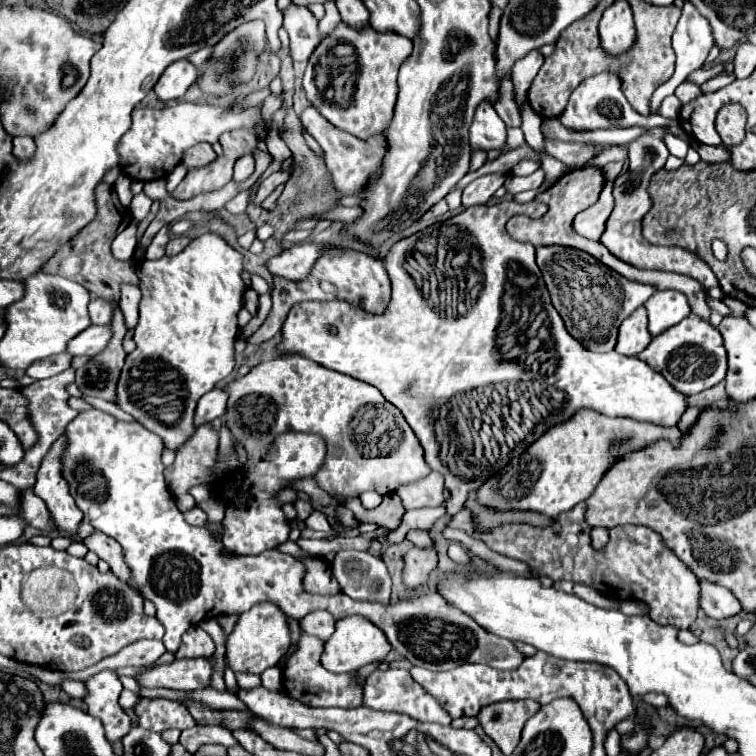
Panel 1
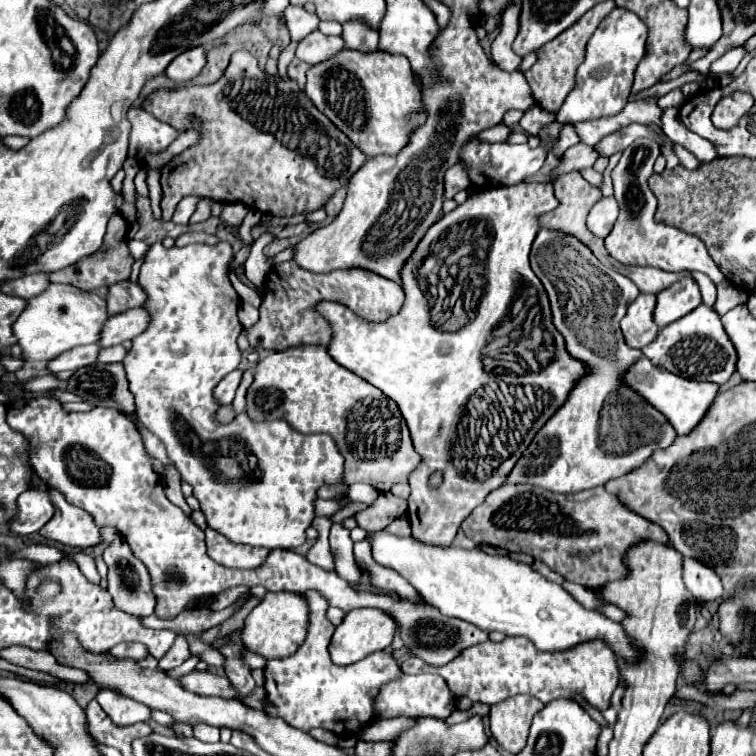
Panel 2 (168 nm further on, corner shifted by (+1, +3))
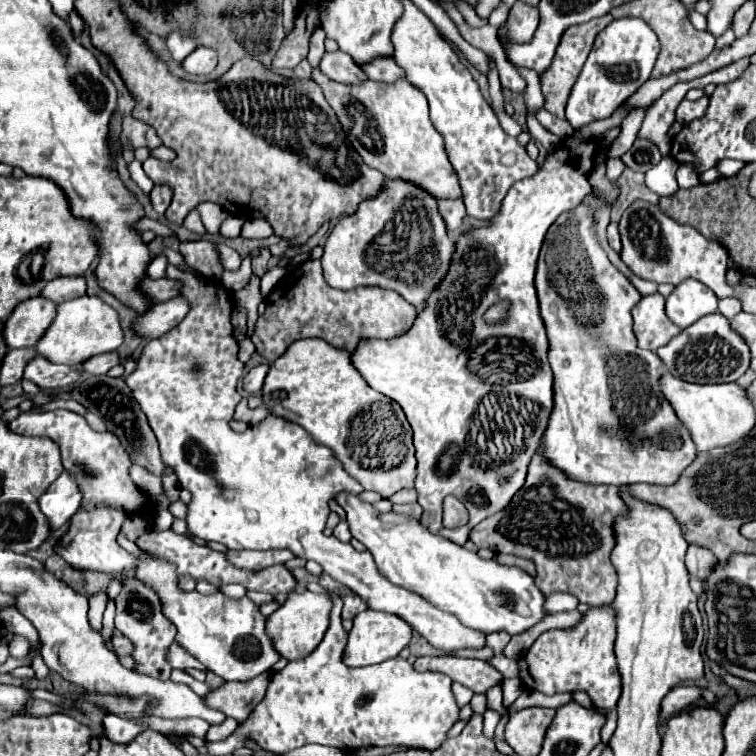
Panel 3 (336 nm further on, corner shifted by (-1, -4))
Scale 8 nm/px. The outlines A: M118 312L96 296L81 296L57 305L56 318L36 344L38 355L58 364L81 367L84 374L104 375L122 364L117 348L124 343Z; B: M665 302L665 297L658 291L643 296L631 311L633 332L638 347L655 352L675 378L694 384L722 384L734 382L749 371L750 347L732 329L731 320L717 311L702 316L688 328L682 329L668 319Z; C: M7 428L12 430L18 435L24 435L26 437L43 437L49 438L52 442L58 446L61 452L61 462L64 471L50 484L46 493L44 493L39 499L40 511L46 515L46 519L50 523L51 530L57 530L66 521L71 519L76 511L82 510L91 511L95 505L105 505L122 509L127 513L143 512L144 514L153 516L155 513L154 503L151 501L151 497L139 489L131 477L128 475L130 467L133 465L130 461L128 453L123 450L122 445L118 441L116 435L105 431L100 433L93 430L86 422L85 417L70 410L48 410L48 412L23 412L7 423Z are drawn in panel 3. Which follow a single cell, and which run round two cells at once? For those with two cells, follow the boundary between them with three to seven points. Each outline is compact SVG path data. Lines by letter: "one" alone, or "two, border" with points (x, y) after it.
A: two, border (116, 351), (106, 351), (93, 355), (81, 366)
B: two, border (683, 329), (669, 342), (655, 352)
C: two, border (64, 469), (78, 482), (82, 495), (80, 503), (82, 507)

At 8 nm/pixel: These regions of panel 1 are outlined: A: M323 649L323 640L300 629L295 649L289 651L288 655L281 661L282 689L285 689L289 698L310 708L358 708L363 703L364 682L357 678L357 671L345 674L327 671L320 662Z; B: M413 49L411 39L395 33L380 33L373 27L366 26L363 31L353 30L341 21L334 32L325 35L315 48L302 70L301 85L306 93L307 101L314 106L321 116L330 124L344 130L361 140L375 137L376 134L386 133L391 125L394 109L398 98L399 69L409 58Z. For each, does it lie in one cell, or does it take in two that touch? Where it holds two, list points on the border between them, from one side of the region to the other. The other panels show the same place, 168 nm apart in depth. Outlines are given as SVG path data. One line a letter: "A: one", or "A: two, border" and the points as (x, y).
A: one
B: one

